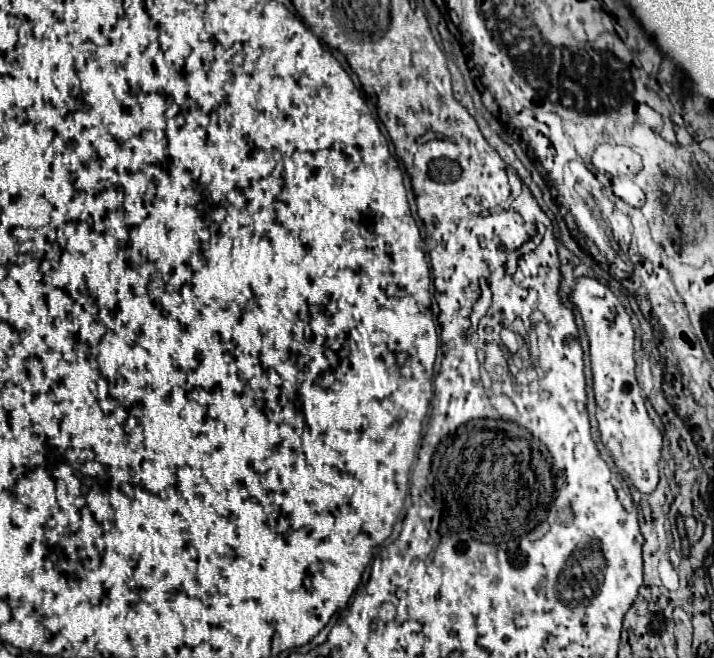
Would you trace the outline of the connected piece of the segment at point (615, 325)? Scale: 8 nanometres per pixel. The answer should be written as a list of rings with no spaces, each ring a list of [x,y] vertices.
[[[581,277],[575,283],[571,301],[579,307],[591,345],[593,391],[597,401],[597,423],[605,449],[611,453],[619,471],[627,473],[641,493],[651,493],[659,481],[661,433],[645,409],[645,397],[635,377],[635,329],[619,299],[597,279]]]

